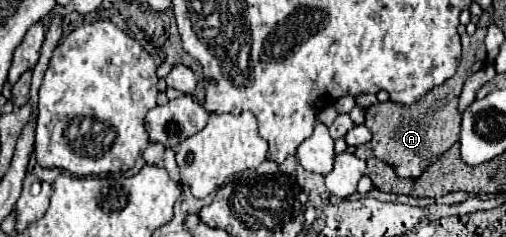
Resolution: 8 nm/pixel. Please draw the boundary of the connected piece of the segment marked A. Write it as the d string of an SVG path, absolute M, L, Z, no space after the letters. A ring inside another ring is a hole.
M477 28L475 34L471 36L467 32L461 34L463 60L457 72L453 74L453 78L445 80L441 86L435 86L433 90L429 90L429 94L425 94L421 102L415 102L413 106L401 106L399 102L387 100L387 102L377 102L371 108L367 108L365 126L371 130L373 138L367 144L359 146L355 156L361 160L375 156L387 162L399 178L407 178L407 180L417 180L427 166L437 162L437 158L459 140L461 114L457 110L457 98L461 94L463 82L467 80L467 76L481 70L487 60L485 44L483 44L485 34L487 34L485 28Z

